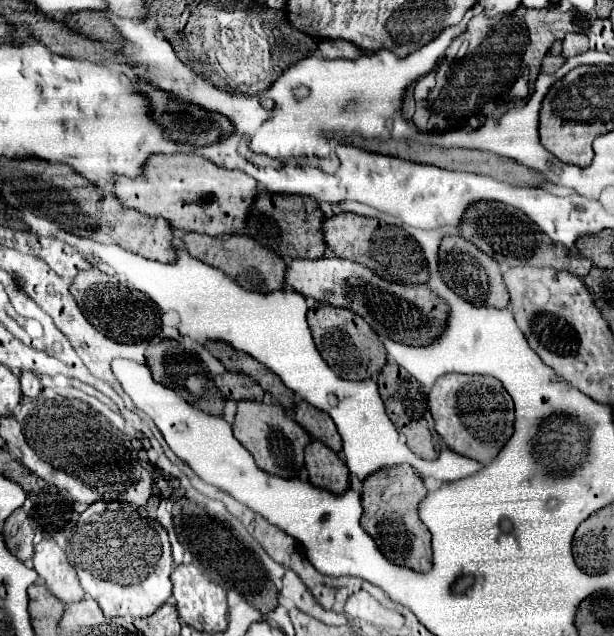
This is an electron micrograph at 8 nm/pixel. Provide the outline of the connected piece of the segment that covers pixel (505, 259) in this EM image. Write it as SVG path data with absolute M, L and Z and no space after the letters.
M477 201L471 203L461 219L461 235L463 239L475 243L483 253L499 263L501 269L531 265L531 267L553 267L559 271L571 271L573 275L585 277L591 269L591 261L575 251L569 253L559 243L551 243L551 239L519 209L499 203L499 201Z

